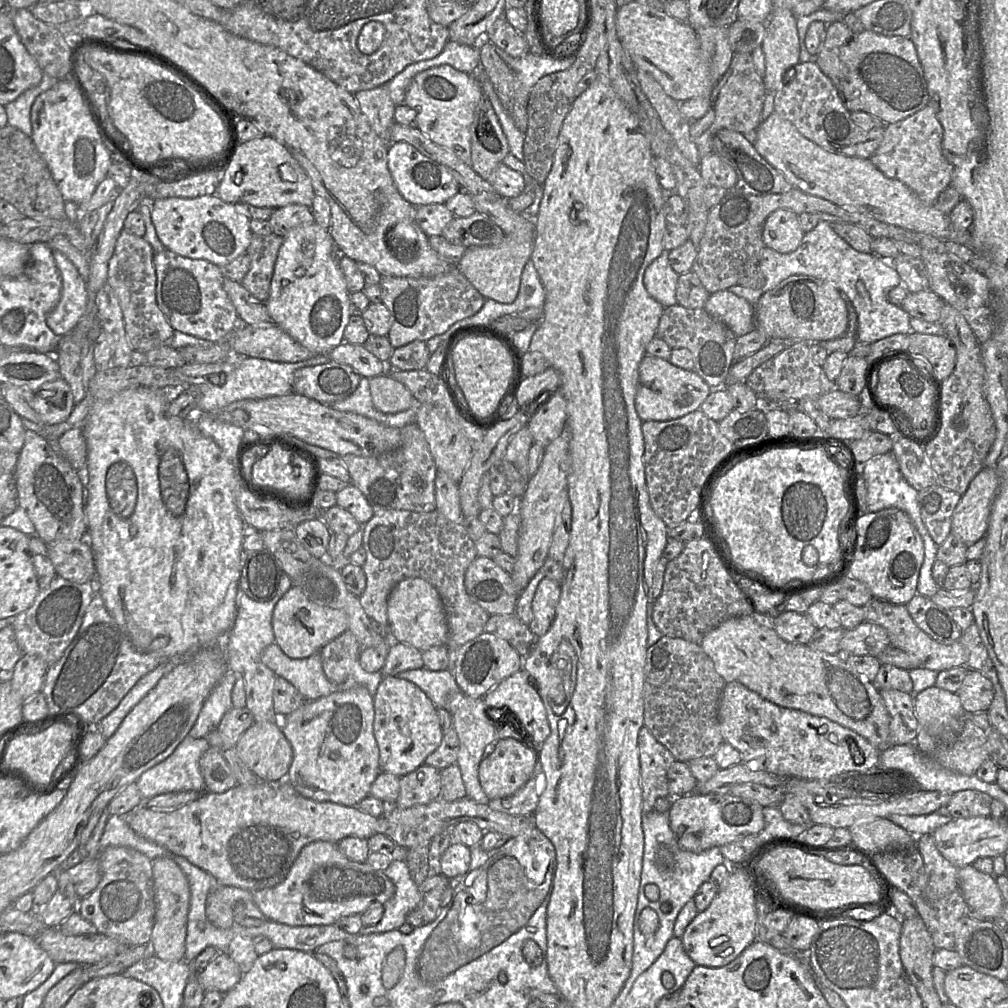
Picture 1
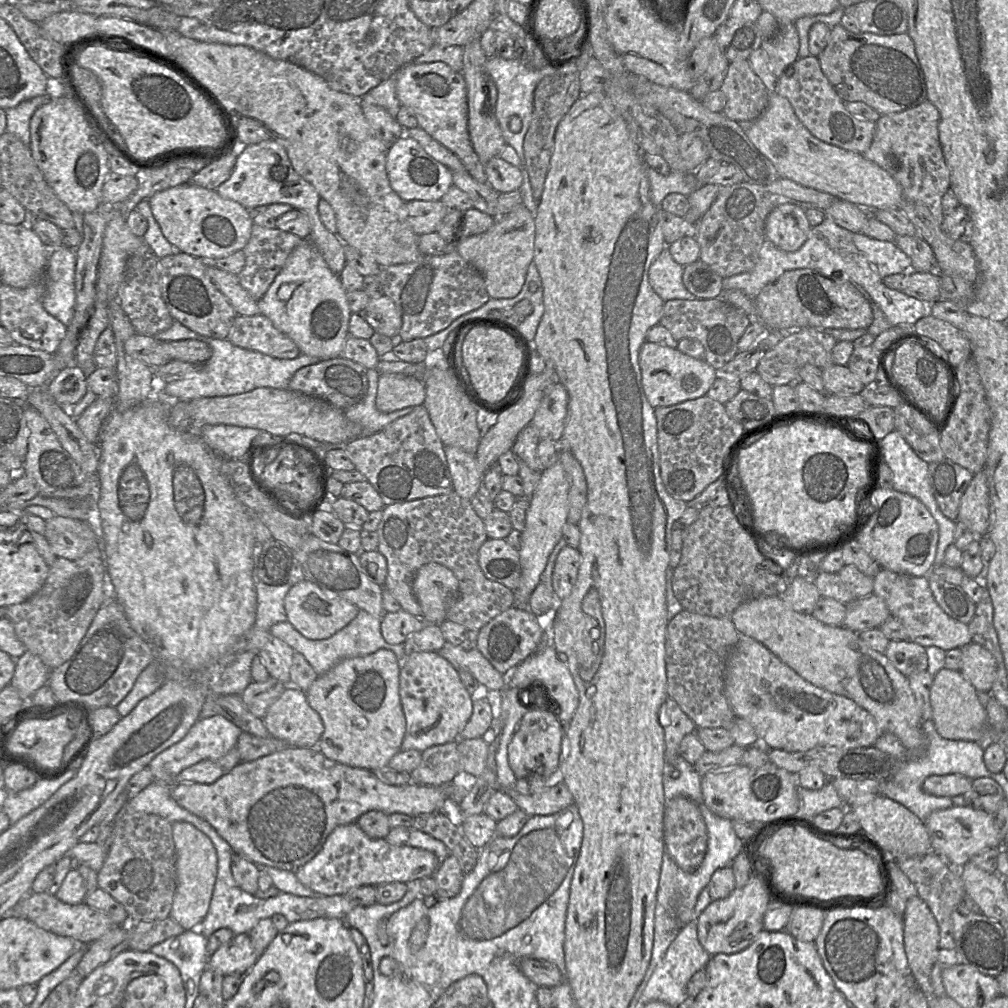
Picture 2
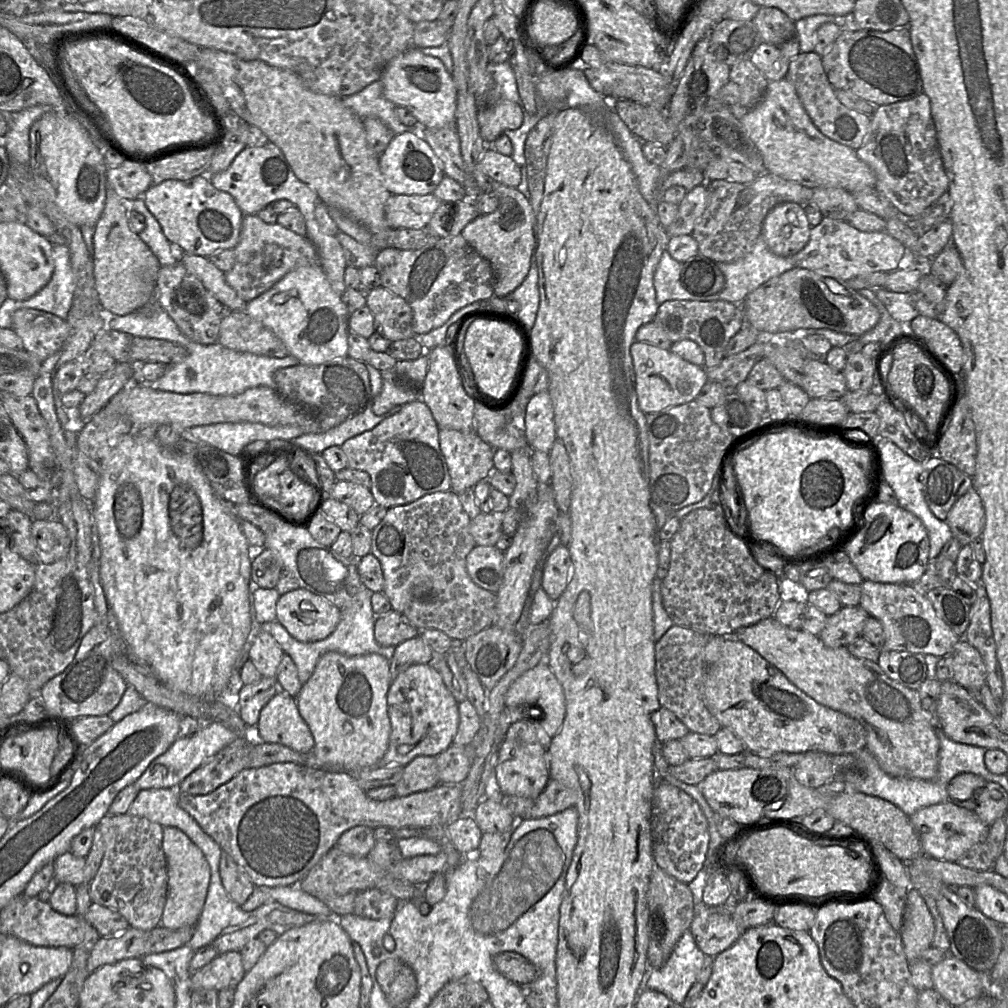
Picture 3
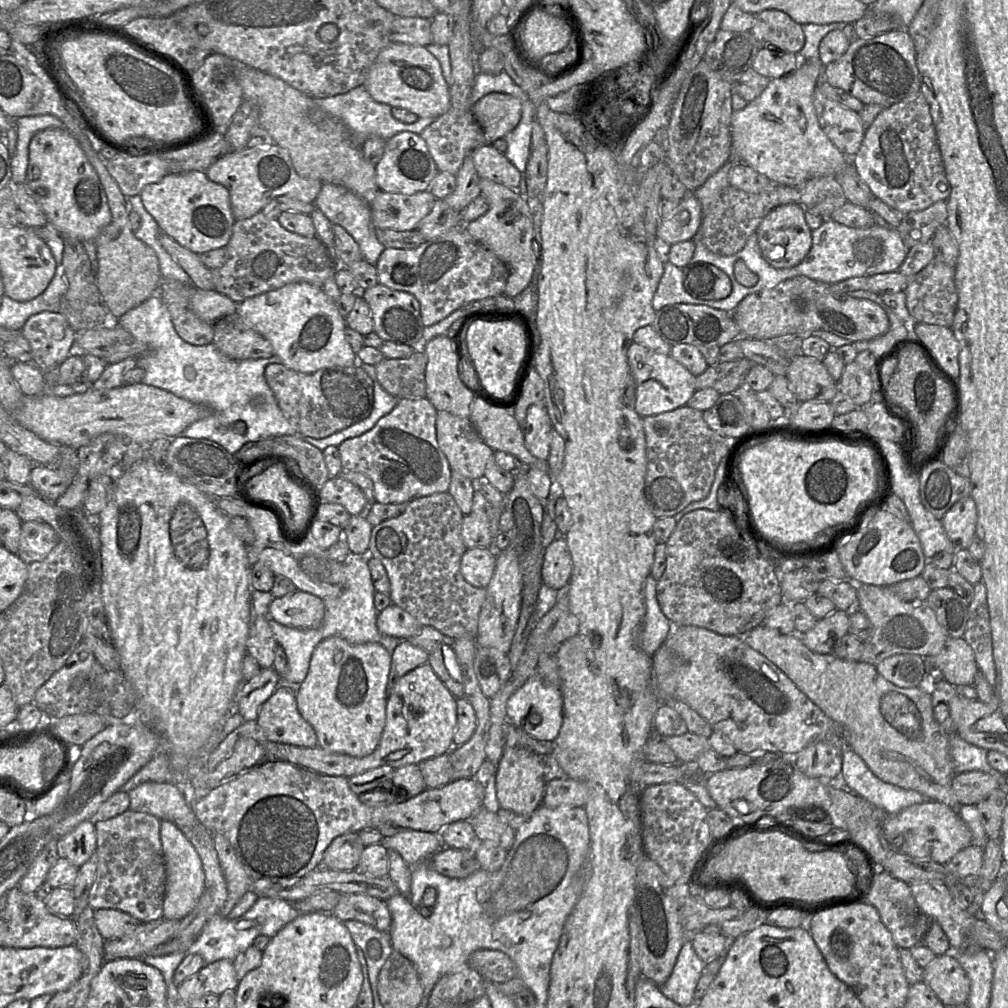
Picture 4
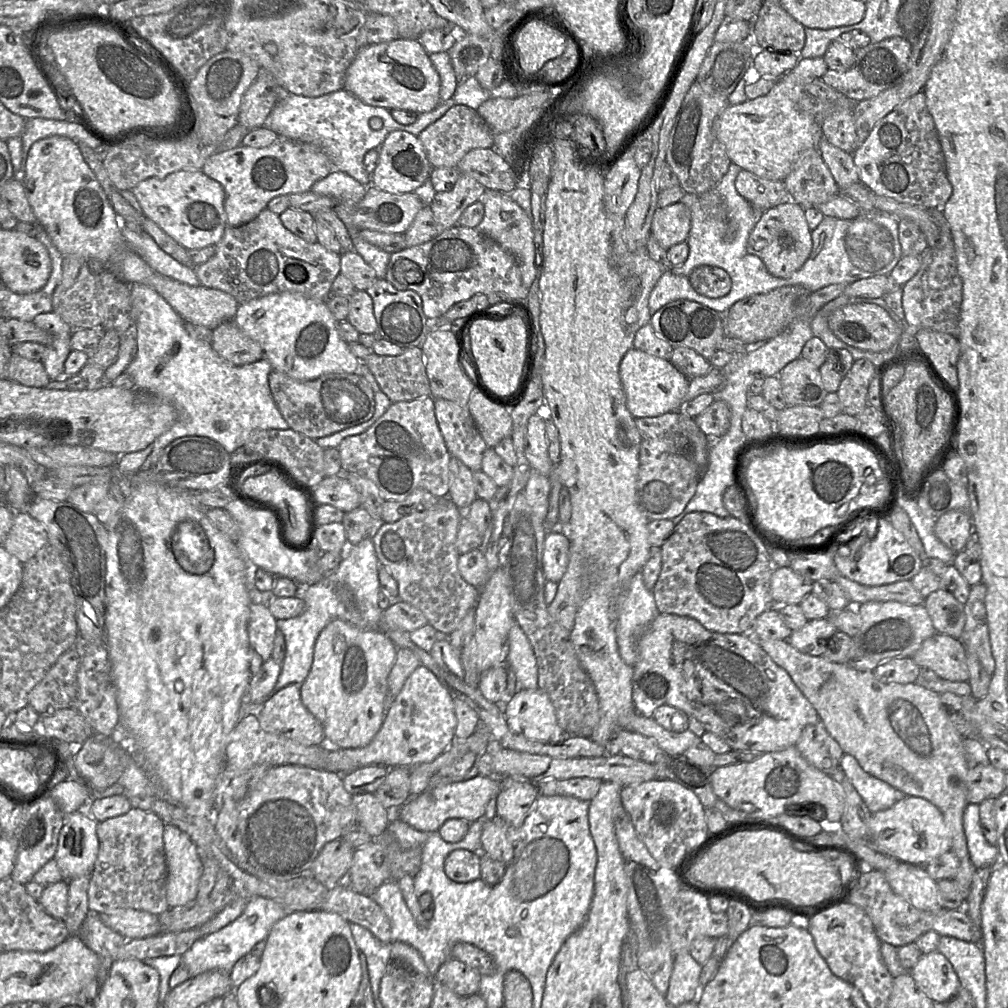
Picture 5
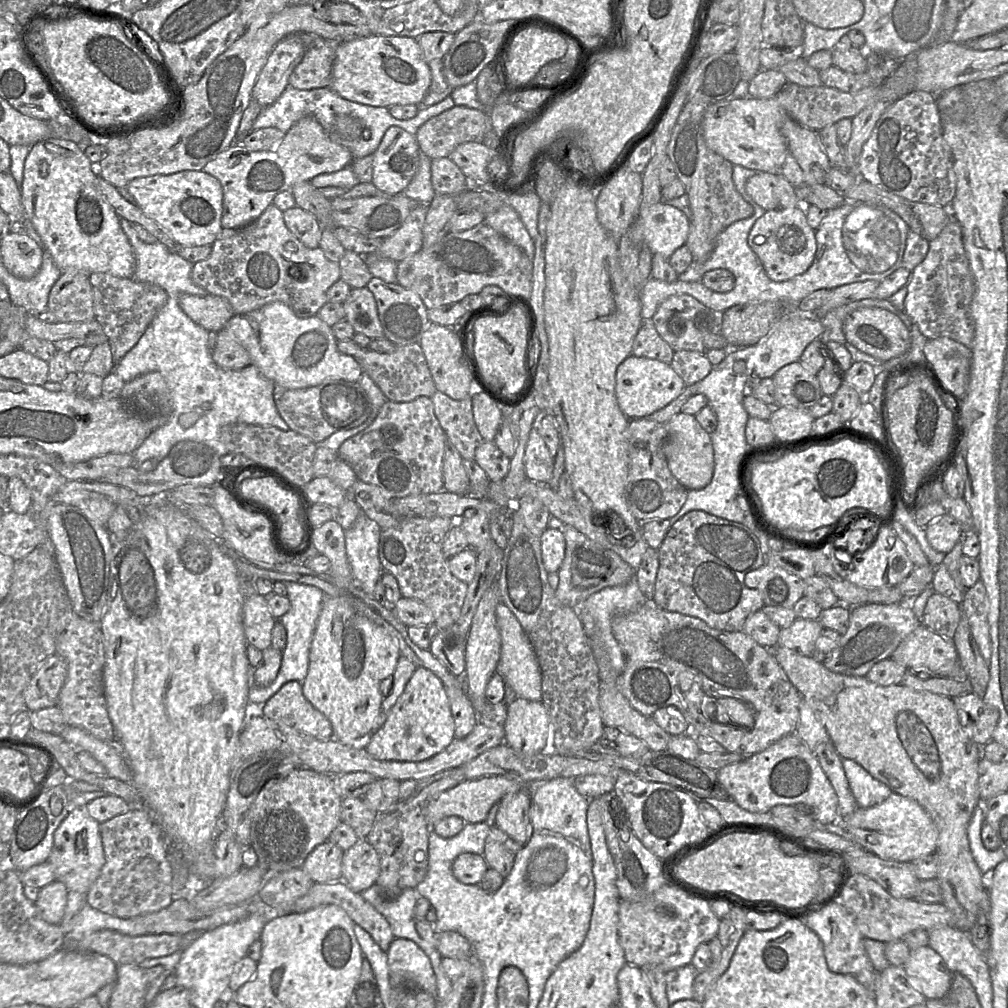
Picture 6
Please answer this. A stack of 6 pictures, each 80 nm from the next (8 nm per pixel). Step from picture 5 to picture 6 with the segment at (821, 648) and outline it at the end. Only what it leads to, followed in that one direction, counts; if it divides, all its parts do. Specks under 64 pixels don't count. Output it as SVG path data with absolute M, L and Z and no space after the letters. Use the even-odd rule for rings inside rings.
M797 618L789 627L781 628L777 645L810 657L823 629L818 620Z

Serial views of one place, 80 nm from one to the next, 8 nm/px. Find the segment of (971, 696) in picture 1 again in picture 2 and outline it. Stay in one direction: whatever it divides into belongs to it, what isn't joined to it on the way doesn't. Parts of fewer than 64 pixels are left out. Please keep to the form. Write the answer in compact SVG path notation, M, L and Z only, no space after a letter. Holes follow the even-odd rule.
M977 643L961 648L959 672L980 693L989 693L996 678L997 661L990 651Z

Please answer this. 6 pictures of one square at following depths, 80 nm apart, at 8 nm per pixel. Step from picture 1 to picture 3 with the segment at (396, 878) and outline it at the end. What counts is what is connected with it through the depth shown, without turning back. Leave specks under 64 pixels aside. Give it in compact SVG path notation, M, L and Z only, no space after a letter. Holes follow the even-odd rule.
M349 913L337 917L337 919L350 940L360 945L366 959L369 975L374 982L378 965L389 959L389 953L384 947L383 938L389 932L392 918L373 920ZM374 947L380 949L379 956L373 955Z

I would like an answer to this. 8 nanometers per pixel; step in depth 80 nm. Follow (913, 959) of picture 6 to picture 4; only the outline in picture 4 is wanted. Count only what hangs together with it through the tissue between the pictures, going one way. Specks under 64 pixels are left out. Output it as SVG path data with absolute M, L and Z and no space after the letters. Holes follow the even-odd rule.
M951 954L936 956L923 968L923 982L947 1006L966 1004L970 980L958 960Z

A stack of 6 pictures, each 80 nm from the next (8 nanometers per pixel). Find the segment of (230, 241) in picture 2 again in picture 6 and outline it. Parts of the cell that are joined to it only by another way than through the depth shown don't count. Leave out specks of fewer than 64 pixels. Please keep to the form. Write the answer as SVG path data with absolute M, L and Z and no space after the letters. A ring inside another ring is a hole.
M203 170L139 177L131 180L126 188L134 197L135 205L169 233L177 245L211 246L222 230L222 187L216 178Z

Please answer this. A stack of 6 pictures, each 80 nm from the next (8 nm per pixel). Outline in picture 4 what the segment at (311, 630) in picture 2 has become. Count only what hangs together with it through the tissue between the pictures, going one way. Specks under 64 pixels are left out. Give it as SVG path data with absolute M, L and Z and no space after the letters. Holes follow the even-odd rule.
M301 590L275 598L269 607L269 618L296 629L317 629L322 625L324 615L323 600Z

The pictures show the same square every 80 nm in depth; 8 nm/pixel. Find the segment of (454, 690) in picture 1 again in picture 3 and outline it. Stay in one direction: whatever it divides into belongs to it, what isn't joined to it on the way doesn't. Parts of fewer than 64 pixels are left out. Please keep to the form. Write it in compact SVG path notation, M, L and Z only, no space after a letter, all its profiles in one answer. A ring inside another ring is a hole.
M414 664L391 683L387 695L391 732L387 751L374 767L404 767L419 756L433 756L453 745L459 726L458 702L445 686L439 672L428 664Z

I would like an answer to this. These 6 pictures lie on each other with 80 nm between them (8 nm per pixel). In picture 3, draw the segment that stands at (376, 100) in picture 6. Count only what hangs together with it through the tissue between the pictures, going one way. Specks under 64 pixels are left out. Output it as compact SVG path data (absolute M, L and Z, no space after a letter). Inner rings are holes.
M410 48L387 64L380 81L383 96L396 106L405 107L425 128L455 126L456 88L452 75L439 59Z

